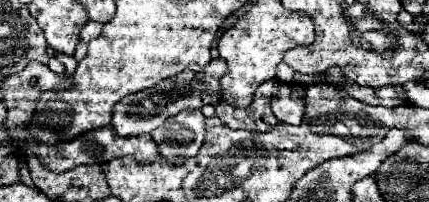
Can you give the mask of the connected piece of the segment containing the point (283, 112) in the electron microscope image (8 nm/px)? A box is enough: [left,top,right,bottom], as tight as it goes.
[271,84,305,124]

